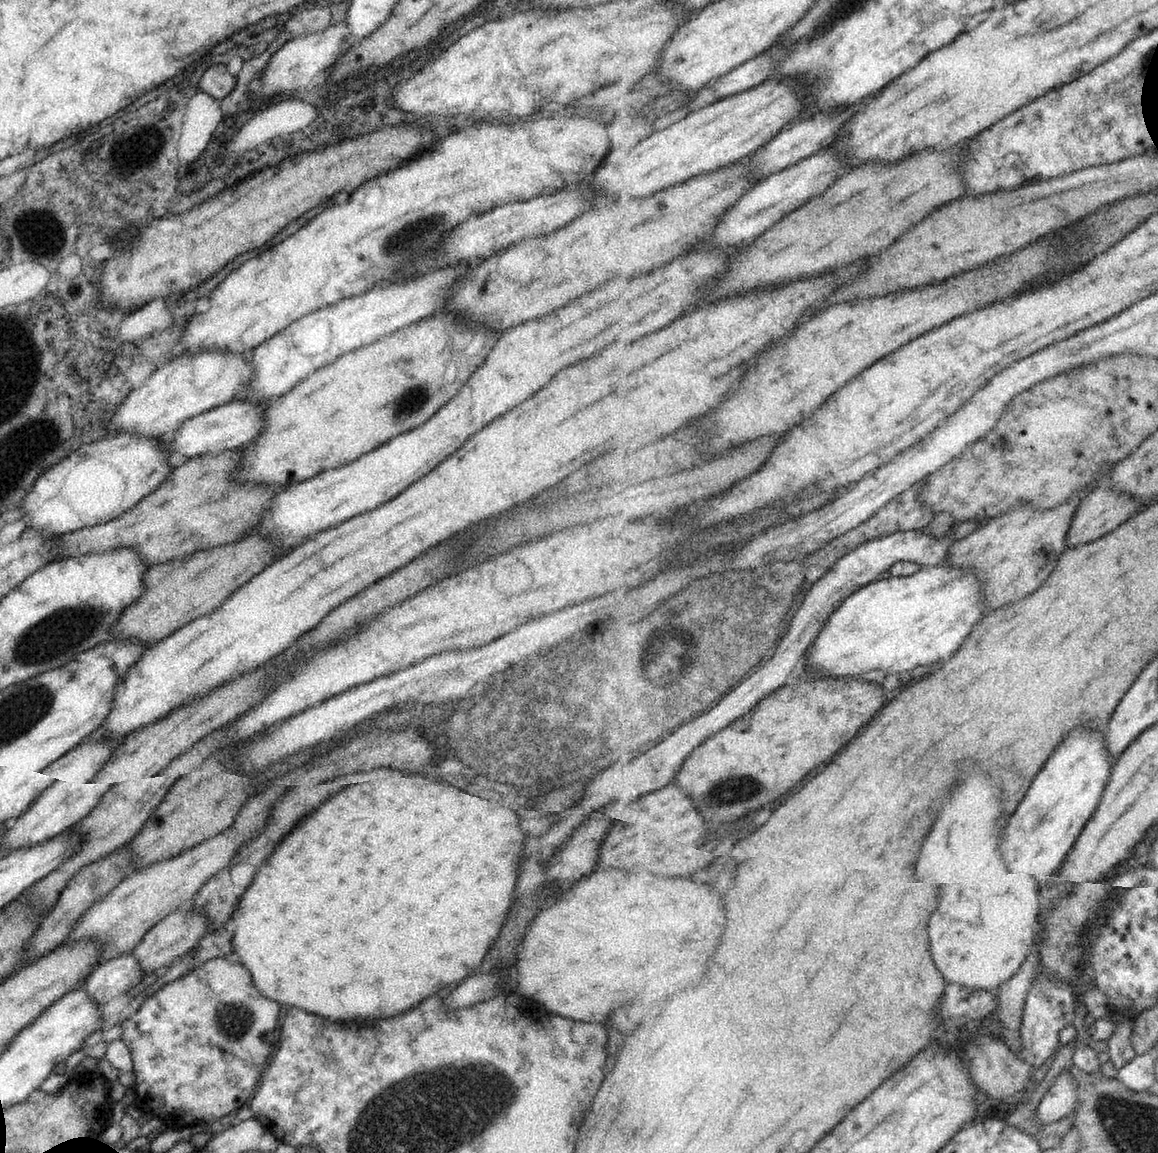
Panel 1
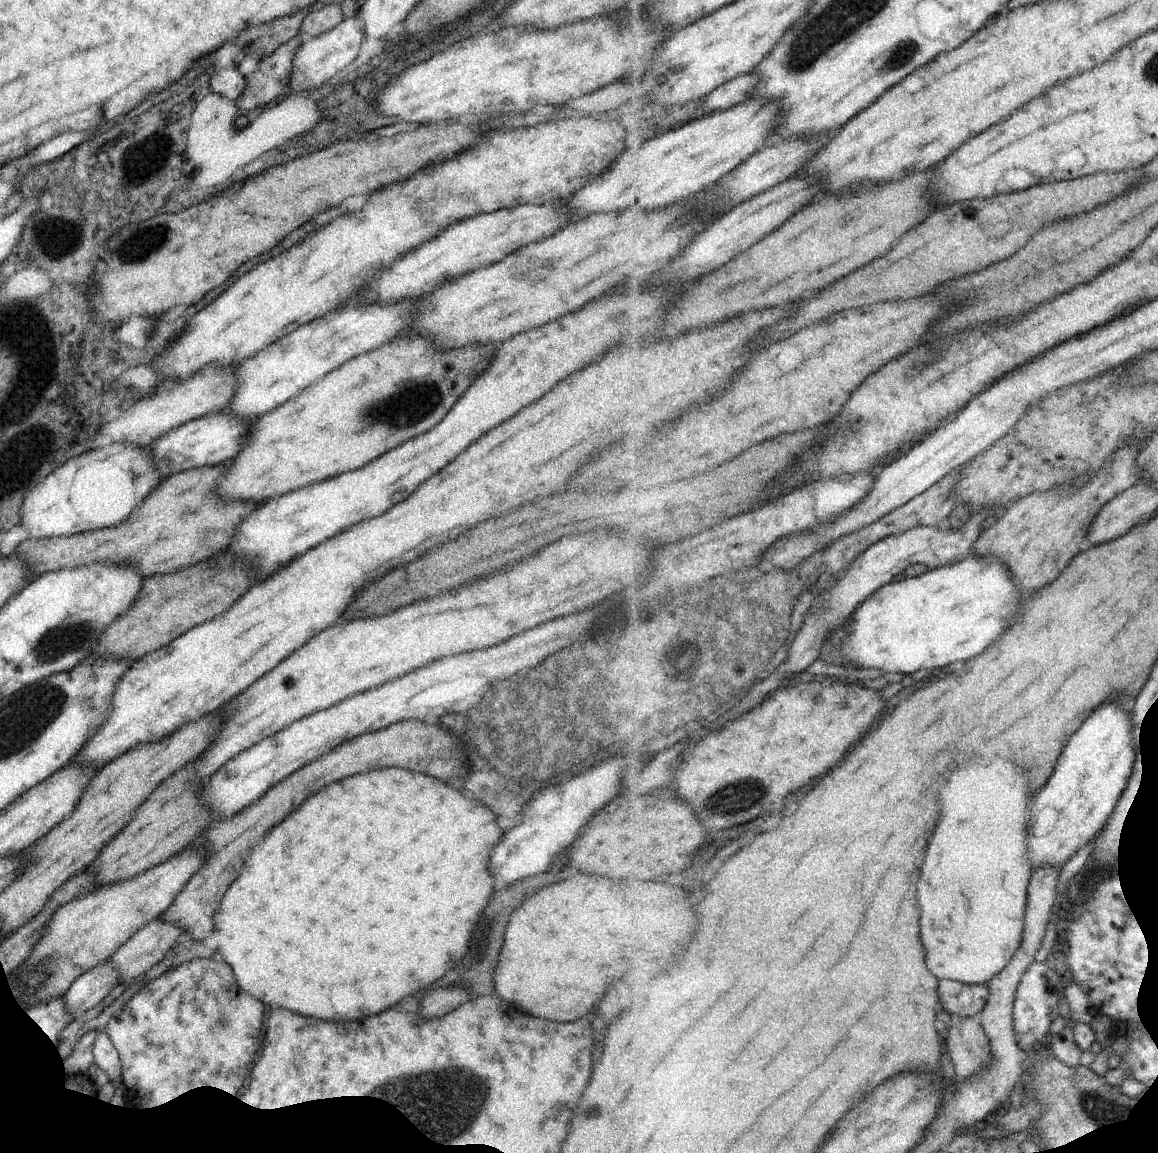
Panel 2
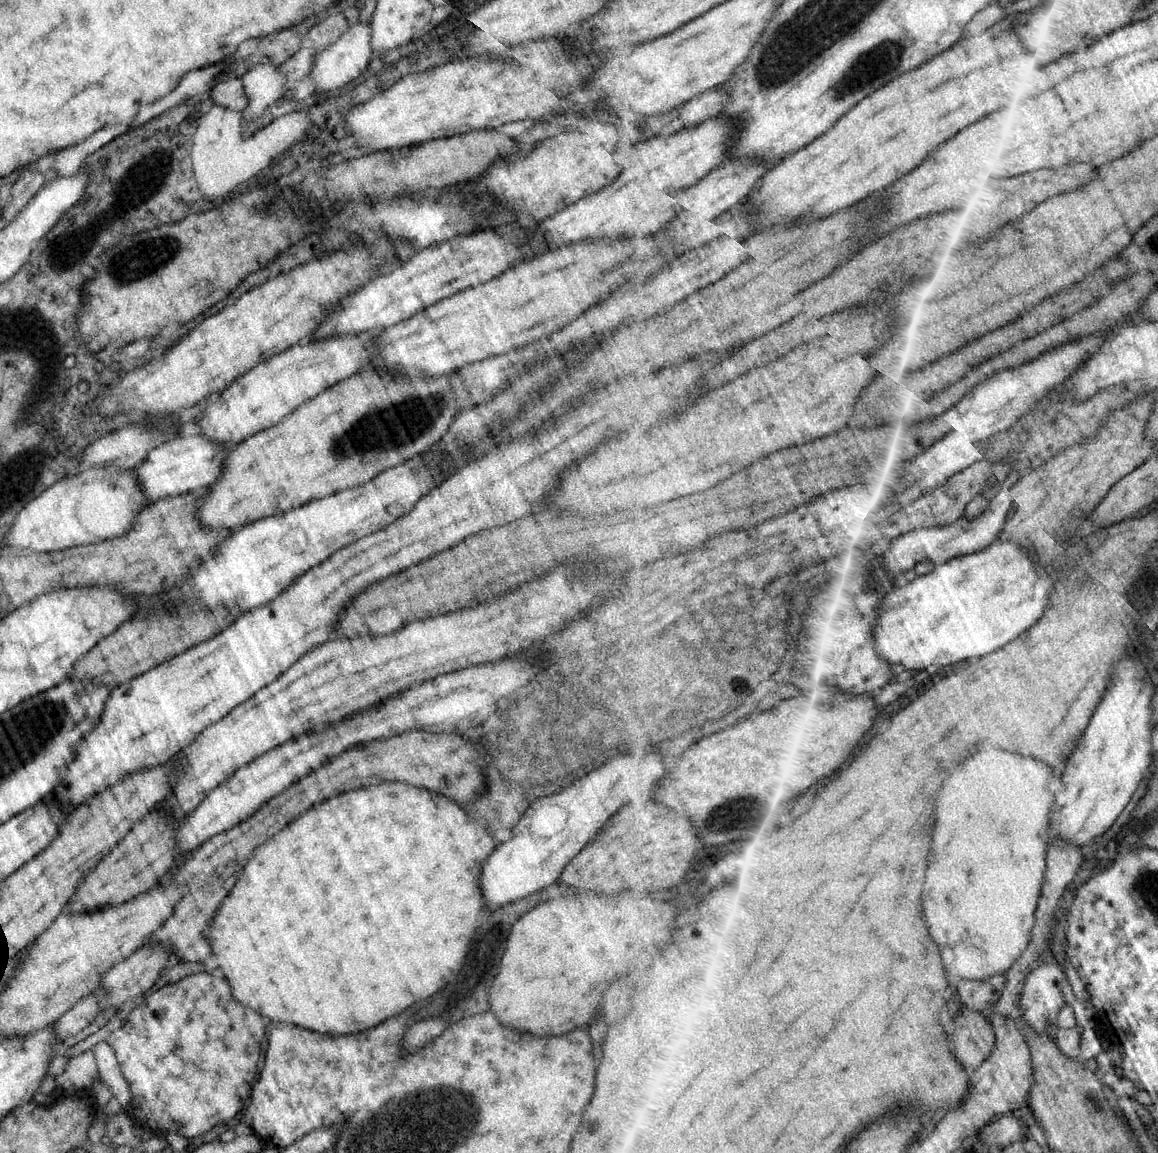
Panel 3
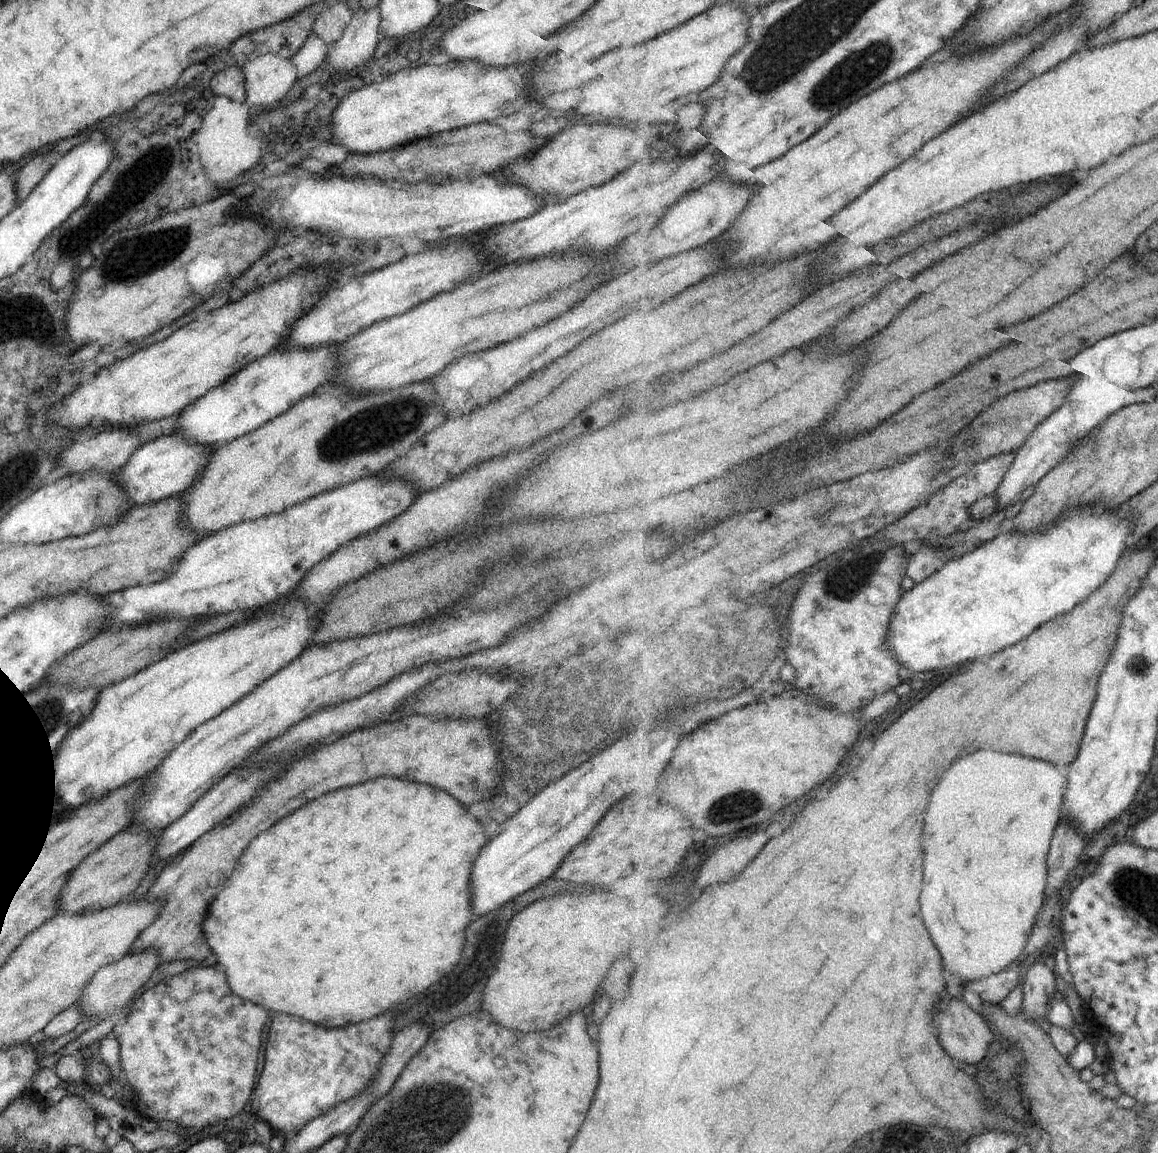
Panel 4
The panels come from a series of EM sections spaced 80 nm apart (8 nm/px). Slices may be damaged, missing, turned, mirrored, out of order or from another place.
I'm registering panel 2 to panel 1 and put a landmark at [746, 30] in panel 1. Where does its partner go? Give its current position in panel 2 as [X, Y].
[757, 31]

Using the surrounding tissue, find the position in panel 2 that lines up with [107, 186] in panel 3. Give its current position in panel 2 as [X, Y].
[103, 173]

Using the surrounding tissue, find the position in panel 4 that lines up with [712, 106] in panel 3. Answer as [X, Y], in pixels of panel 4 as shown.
[712, 101]

